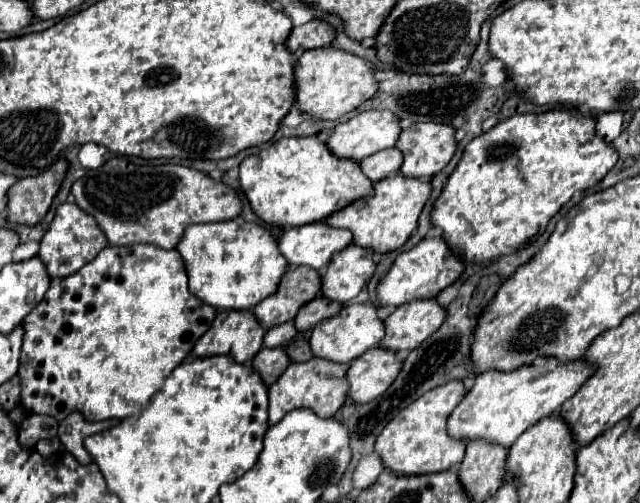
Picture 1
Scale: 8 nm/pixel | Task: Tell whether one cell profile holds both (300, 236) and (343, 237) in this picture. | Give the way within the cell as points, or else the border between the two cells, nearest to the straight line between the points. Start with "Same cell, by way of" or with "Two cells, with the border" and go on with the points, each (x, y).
Same cell, by way of (342, 240)

